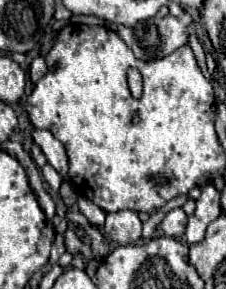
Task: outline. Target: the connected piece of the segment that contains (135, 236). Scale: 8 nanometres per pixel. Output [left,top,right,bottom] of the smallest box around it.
[104,210,142,244]

